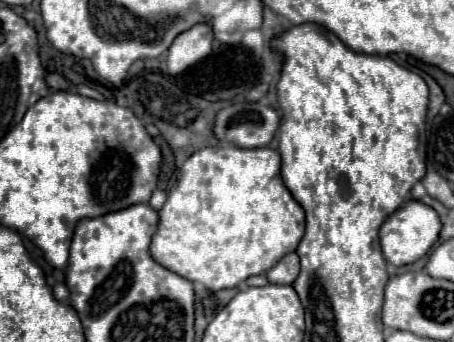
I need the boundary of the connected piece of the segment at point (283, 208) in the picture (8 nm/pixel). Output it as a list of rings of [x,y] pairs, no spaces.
[[[218,145],[196,151],[186,159],[176,187],[158,211],[160,225],[152,237],[152,257],[166,269],[202,283],[210,291],[236,287],[240,281],[270,271],[286,253],[296,251],[304,235],[304,209],[294,201],[280,177],[280,153],[270,147],[240,149]]]

